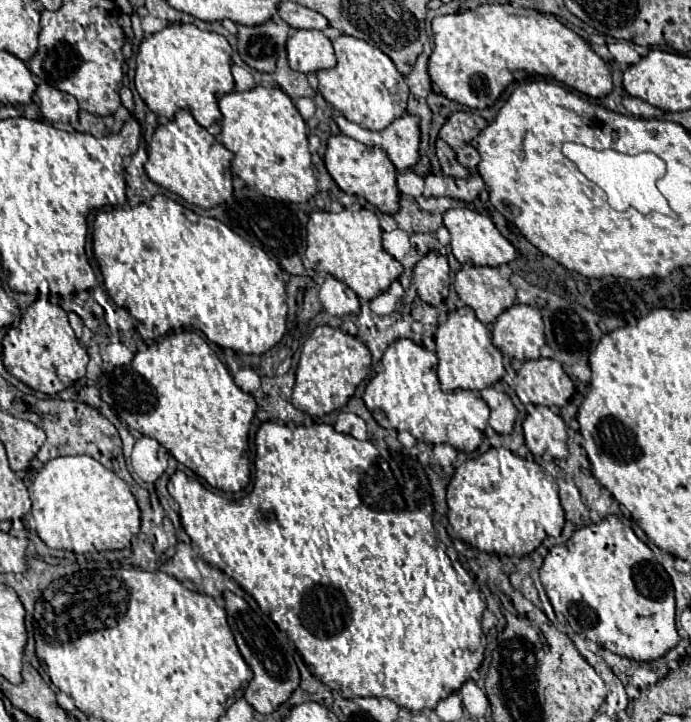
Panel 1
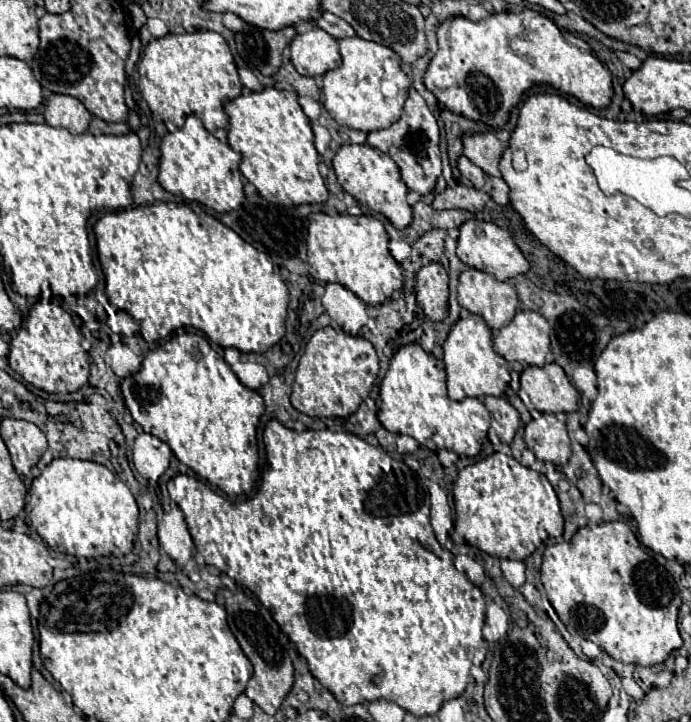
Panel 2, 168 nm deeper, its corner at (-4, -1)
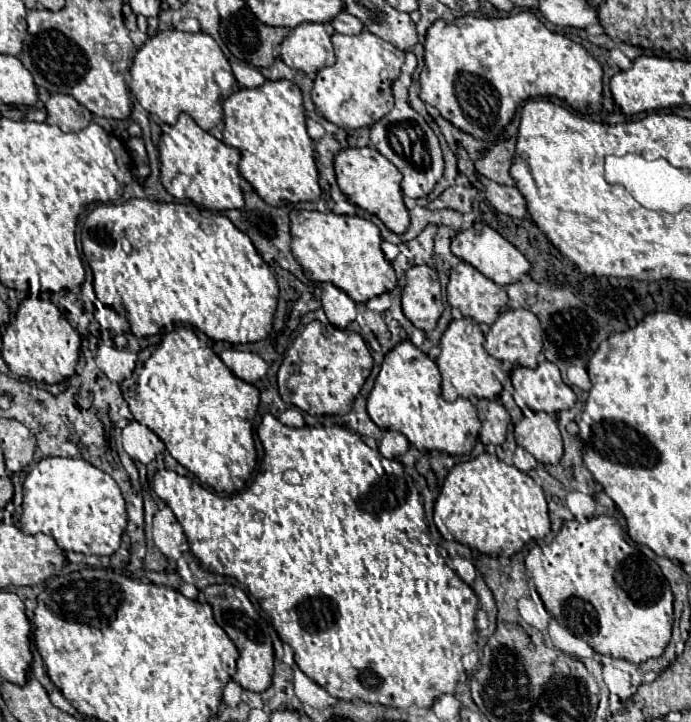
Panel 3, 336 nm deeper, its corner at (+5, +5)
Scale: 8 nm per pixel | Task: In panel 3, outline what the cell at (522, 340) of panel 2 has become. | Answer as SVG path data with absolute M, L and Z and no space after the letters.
M505 310L497 322L489 328L489 332L485 334L485 350L501 360L501 362L509 362L513 366L527 366L527 368L535 368L537 366L537 356L541 352L543 346L543 330L539 324L539 318L529 312L529 310Z

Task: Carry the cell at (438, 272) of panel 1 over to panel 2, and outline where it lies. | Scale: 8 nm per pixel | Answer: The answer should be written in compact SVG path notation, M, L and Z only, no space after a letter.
M428 264L416 274L416 304L432 322L448 316L448 274L442 264Z

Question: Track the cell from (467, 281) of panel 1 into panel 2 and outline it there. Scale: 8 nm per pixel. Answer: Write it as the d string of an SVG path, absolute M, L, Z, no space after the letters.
M466 268L460 274L458 304L470 314L478 314L492 330L508 326L518 308L516 290L508 282L498 282L494 276Z

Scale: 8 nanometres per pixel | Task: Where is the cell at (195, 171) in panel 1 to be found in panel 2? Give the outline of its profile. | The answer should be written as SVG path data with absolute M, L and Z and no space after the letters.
M188 116L180 130L166 134L162 138L160 152L158 182L166 192L200 202L220 214L236 210L244 202L242 172L238 168L242 156L212 136L196 116Z

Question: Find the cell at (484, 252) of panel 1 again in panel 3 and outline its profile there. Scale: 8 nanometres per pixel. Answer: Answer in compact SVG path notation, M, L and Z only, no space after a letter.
M475 222L471 228L467 230L459 230L457 236L453 238L451 242L451 252L465 260L467 264L475 266L483 276L491 278L493 282L505 286L505 284L511 284L511 282L517 282L523 274L529 272L531 264L529 260L511 244L507 242L499 232L495 232L491 226L487 226L485 222Z

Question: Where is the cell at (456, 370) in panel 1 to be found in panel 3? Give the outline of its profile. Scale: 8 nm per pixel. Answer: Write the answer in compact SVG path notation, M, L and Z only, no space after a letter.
M461 318L461 320L453 320L445 334L441 336L439 348L441 354L437 356L437 366L441 370L443 382L443 398L453 402L455 398L463 396L463 398L487 398L487 400L495 400L502 391L503 386L499 382L499 378L495 376L501 367L499 360L495 360L493 356L489 356L483 348L483 332L479 328L479 324L473 318Z

